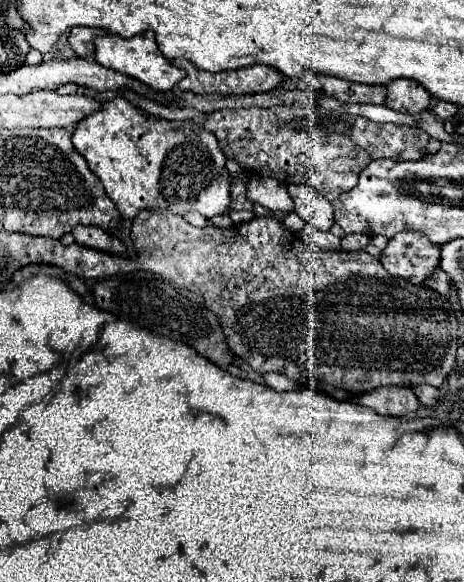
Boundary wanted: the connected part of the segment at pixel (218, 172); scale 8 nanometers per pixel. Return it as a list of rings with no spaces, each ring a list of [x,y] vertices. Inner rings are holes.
[[[117,95],[77,123],[73,145],[101,179],[125,219],[133,219],[139,211],[153,209],[159,203],[167,203],[167,209],[175,215],[197,211],[207,219],[229,211],[227,159],[219,149],[217,137],[199,127],[199,123],[181,121],[173,125],[173,121],[147,115],[123,95]],[[167,171],[173,171],[171,177],[165,175]]]

